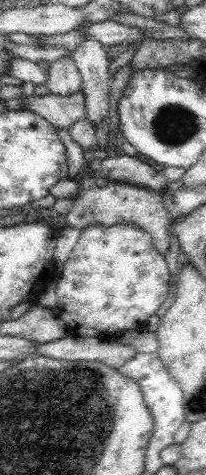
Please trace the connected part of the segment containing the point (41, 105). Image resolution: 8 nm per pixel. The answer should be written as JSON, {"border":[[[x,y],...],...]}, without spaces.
{"border":[[[81,91],[71,96],[59,96],[49,92],[43,95],[23,97],[18,110],[29,111],[43,117],[57,130],[69,131],[72,124],[87,119],[85,99]]]}

